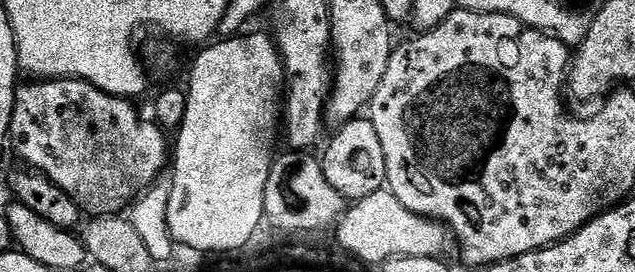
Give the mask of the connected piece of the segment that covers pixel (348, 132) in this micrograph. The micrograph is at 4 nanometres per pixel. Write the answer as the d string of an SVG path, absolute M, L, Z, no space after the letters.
M354 119L340 126L341 129L333 138L328 138L324 146L325 157L320 158L323 175L339 195L356 203L370 197L372 193L386 188L389 176L387 175L387 155L383 155L383 142L379 139L372 121L368 119Z

